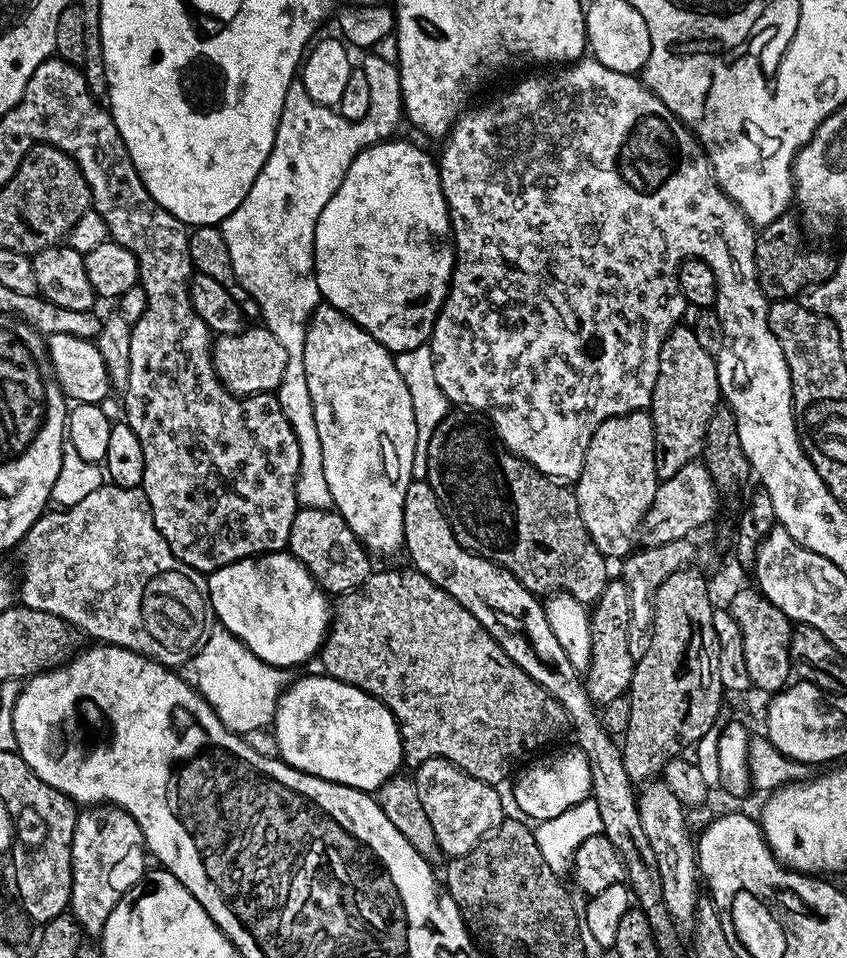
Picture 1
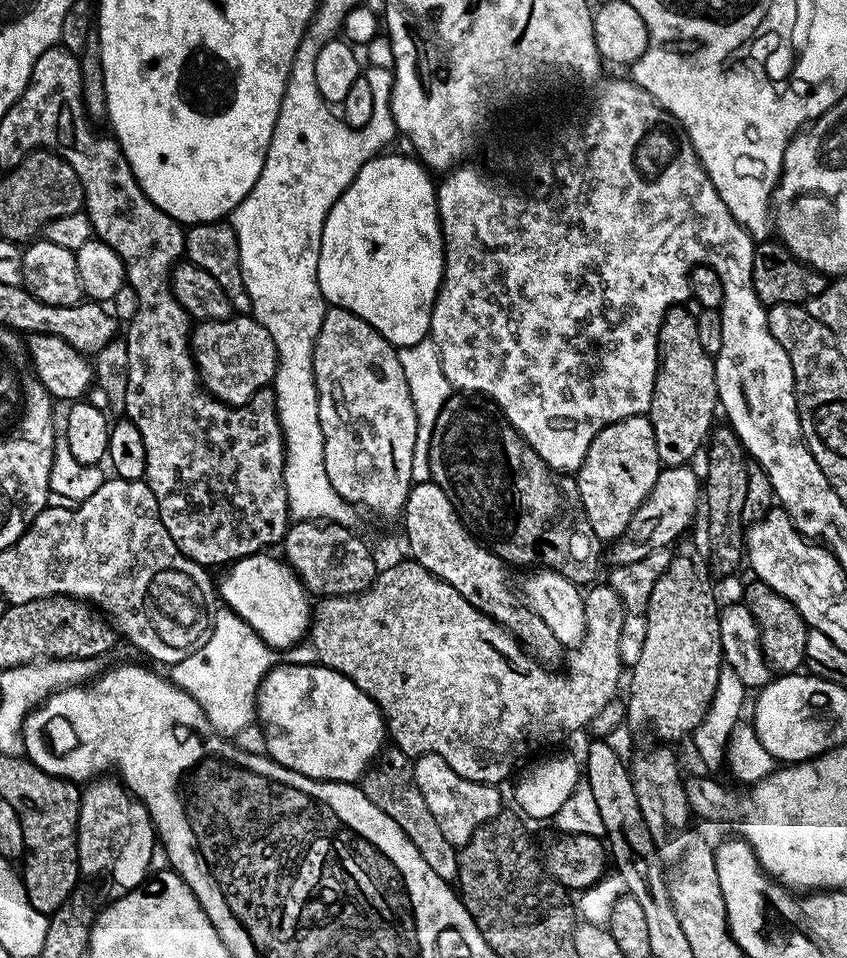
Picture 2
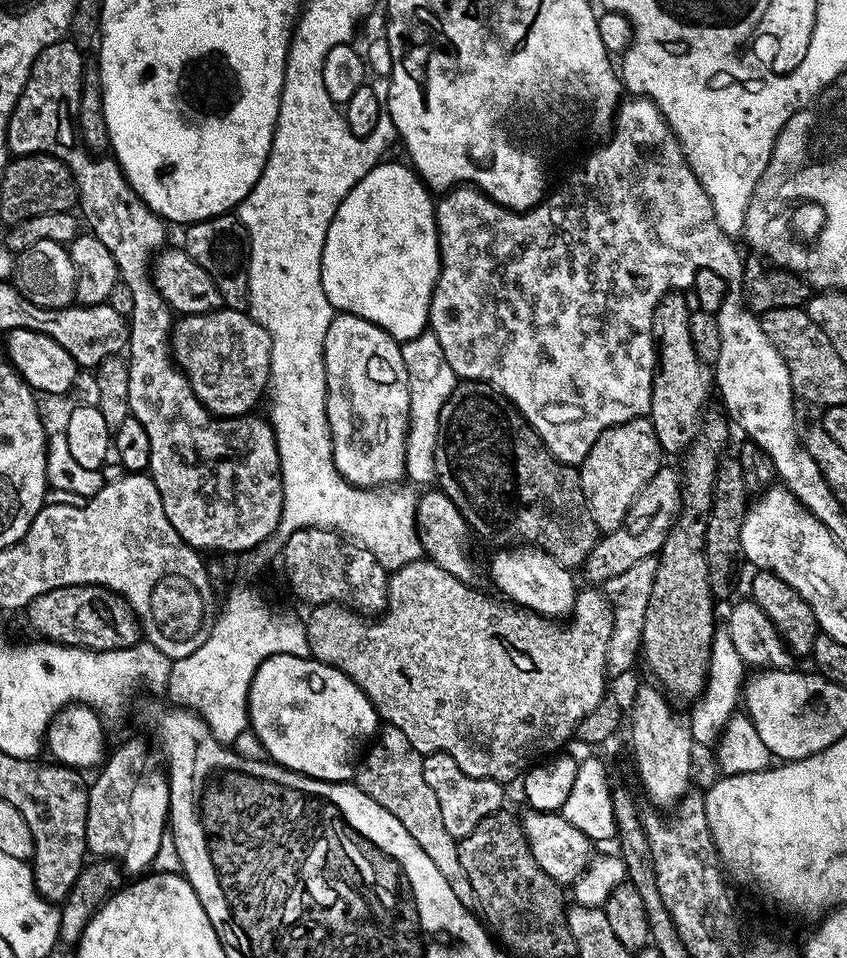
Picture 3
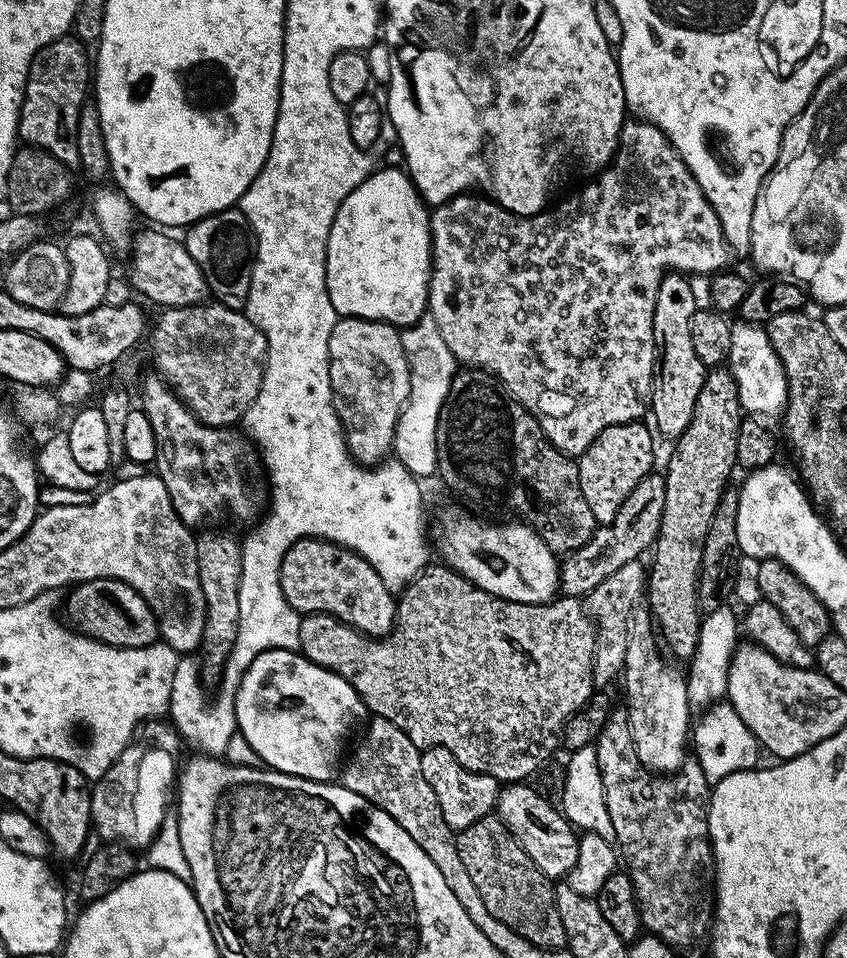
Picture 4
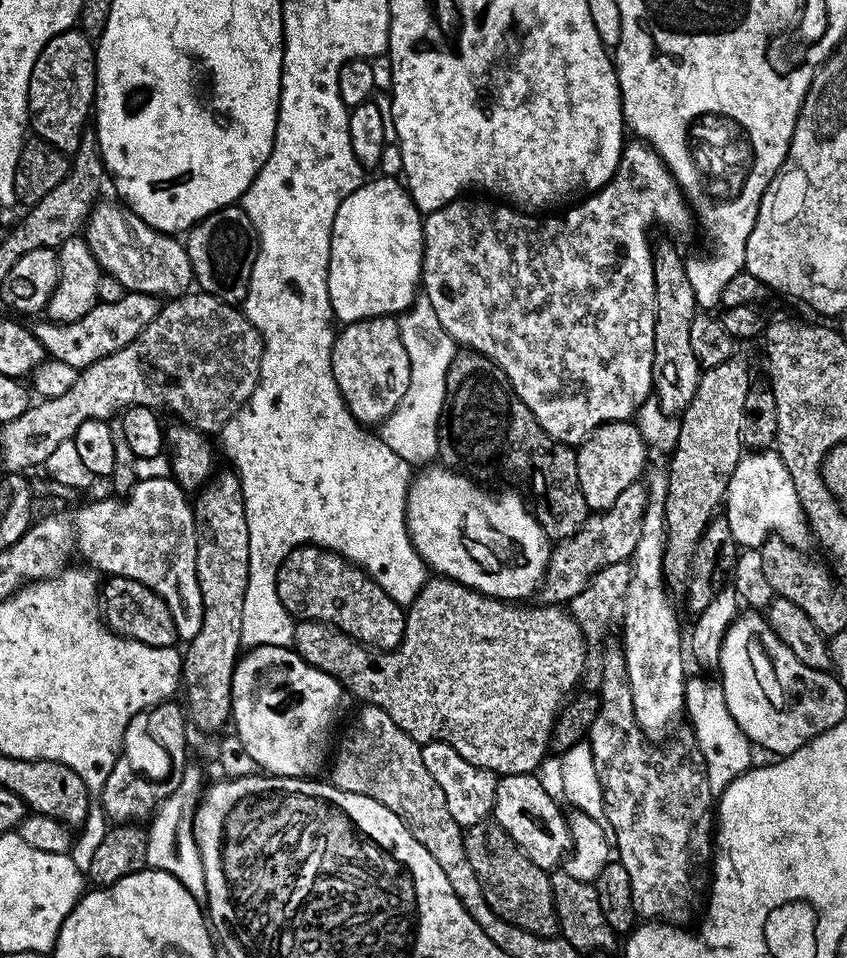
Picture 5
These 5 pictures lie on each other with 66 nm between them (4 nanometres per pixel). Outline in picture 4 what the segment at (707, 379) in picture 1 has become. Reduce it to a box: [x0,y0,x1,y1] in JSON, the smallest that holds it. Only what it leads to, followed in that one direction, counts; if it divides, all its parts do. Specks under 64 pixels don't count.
[650,270,706,442]

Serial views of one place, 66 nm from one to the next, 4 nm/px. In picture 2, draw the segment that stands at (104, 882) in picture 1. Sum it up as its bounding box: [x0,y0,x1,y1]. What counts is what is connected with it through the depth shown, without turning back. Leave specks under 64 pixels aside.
[76,778,158,886]

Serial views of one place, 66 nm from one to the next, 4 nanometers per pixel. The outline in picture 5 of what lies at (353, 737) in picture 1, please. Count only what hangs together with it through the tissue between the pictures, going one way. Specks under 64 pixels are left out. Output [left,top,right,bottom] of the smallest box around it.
[231,645,344,778]

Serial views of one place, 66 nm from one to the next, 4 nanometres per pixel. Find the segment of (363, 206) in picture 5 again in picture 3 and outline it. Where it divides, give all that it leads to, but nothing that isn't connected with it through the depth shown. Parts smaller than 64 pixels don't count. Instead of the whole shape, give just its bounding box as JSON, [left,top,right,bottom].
[320,162,440,342]

